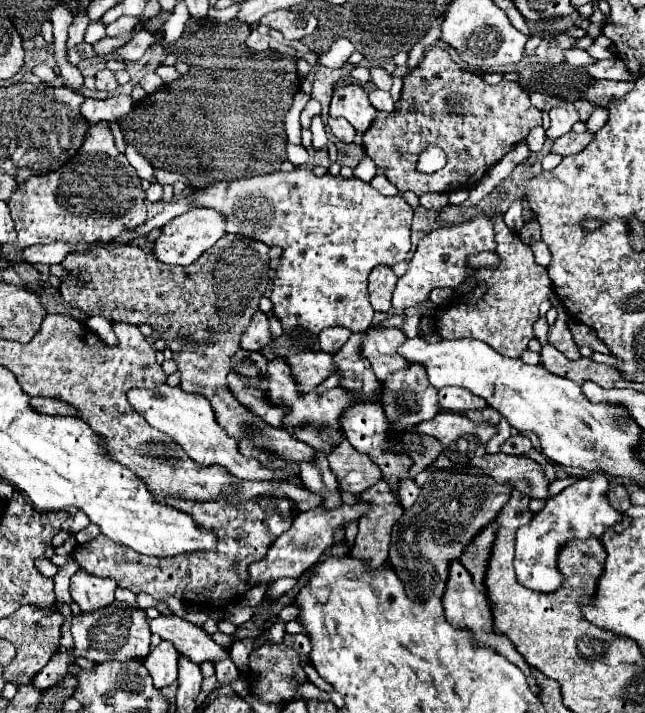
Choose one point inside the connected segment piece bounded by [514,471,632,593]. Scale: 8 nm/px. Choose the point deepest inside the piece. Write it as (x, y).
(585, 502)

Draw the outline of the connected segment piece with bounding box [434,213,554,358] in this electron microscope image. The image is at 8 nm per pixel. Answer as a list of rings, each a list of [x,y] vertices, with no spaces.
[[[500,213],[494,215],[494,227],[496,227],[496,243],[498,243],[496,253],[502,259],[500,267],[494,271],[480,269],[476,275],[478,285],[460,296],[460,303],[452,303],[450,307],[438,309],[434,313],[434,321],[438,333],[444,339],[472,337],[488,343],[504,356],[520,358],[528,347],[528,341],[534,337],[538,305],[544,299],[550,299],[554,295],[554,289],[546,267],[534,261],[532,249],[524,245],[520,237],[506,227]]]

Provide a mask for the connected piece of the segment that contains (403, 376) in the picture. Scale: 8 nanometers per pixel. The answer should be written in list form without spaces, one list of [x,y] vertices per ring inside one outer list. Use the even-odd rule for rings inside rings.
[[[412,365],[412,371],[396,371],[396,375],[392,375],[392,379],[386,379],[382,387],[388,391],[384,397],[384,413],[390,421],[396,419],[396,411],[400,411],[400,423],[410,427],[414,423],[428,421],[442,411],[438,405],[438,389],[432,387],[426,375],[426,367],[422,365]]]

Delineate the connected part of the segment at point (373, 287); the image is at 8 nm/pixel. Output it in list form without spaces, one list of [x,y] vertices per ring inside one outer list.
[[[378,265],[372,269],[368,279],[368,291],[370,291],[370,303],[376,311],[388,311],[392,307],[392,293],[396,287],[396,275],[392,267]]]

